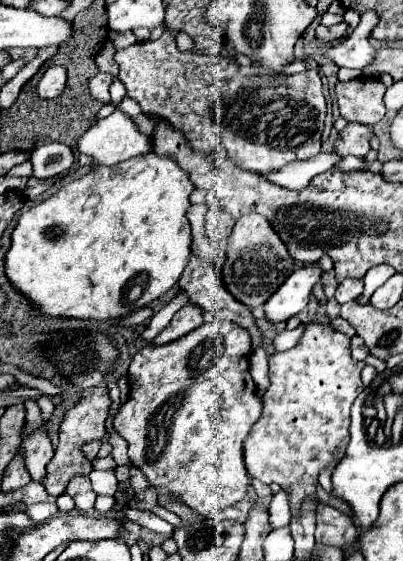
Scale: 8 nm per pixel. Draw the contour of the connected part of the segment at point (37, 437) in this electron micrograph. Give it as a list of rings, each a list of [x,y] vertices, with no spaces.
[[[45,427],[35,431],[35,435],[29,435],[23,439],[19,451],[25,455],[27,471],[31,473],[31,479],[35,483],[43,483],[47,477],[47,463],[53,459],[53,447],[45,433]]]

